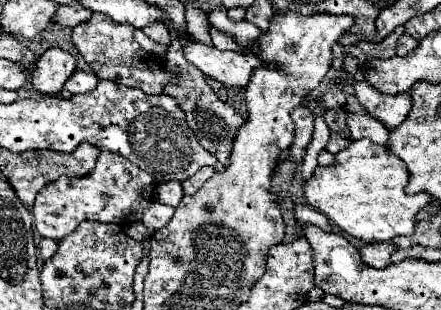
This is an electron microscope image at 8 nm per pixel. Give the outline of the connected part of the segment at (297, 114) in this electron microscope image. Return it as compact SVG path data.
M303 104L293 108L291 110L291 118L295 122L295 138L293 138L293 146L289 148L291 152L291 158L301 164L303 162L303 156L305 156L305 150L311 142L311 136L313 136L313 114L309 112L309 108L305 108Z

